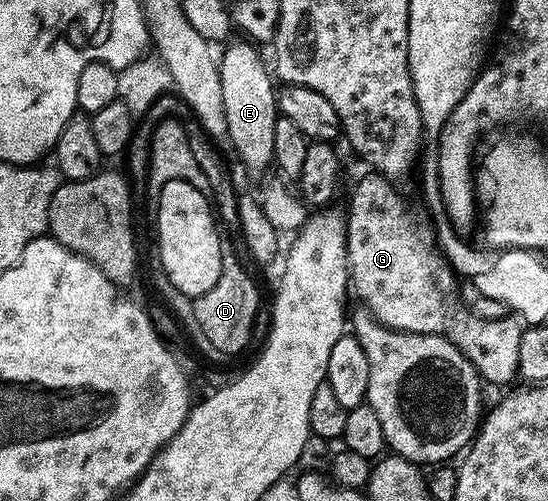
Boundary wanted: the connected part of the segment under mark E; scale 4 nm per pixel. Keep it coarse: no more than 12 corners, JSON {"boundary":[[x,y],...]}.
{"boundary":[[252,43],[219,56],[228,141],[273,164],[275,80]]}

